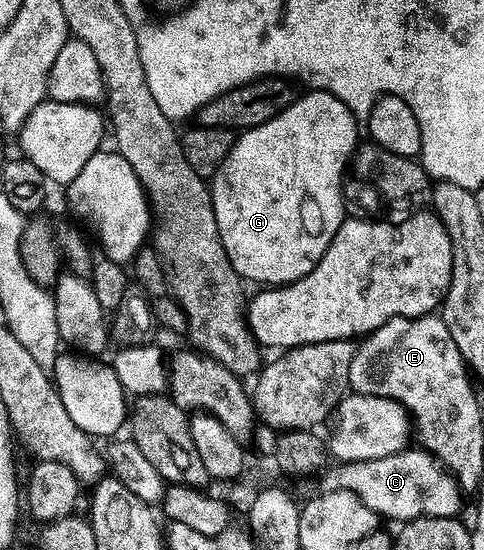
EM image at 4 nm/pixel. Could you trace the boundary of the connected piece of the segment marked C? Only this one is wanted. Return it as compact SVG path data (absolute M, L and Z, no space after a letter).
M408 446L385 458L362 460L352 464L340 463L336 472L331 472L324 478L322 491L357 494L361 502L365 502L365 506L369 506L369 510L376 512L384 521L406 522L422 516L458 517L461 508L458 481L436 457L431 457L434 455L430 451L420 448Z

